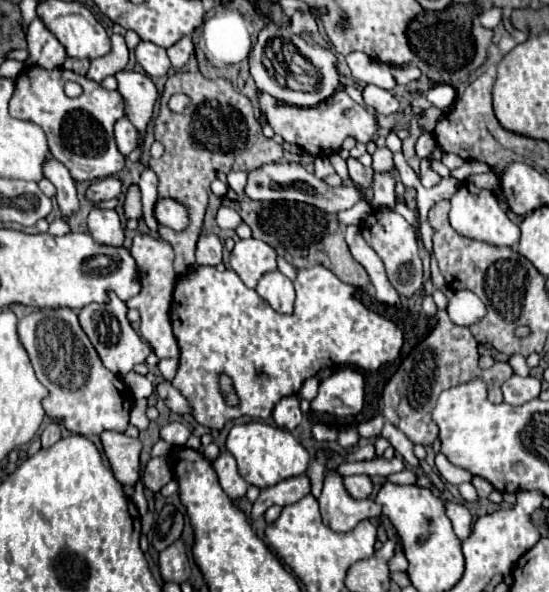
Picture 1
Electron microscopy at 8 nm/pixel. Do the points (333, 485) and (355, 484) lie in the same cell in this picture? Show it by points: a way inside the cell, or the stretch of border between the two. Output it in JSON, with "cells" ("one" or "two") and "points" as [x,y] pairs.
{"cells":"two","points":[[345,477],[345,489],[347,489],[351,497],[354,497],[358,500],[368,500],[371,498]]}

